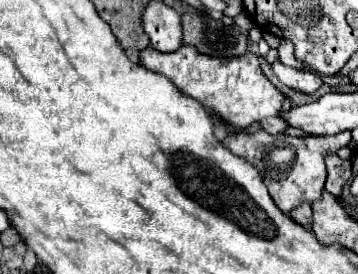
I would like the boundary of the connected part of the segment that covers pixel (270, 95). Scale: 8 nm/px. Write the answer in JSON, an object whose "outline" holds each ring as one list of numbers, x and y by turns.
{"outline":[[180,46,178,50,168,54,156,52,154,48,146,48,140,52,140,62,144,68,170,78,180,92,190,98,196,98,208,110,216,112,222,120,236,128,246,128,252,122,264,120,268,116,278,116,280,110,288,110,292,106,292,102,262,74,258,56,252,52,220,60,204,56,190,46]]}

